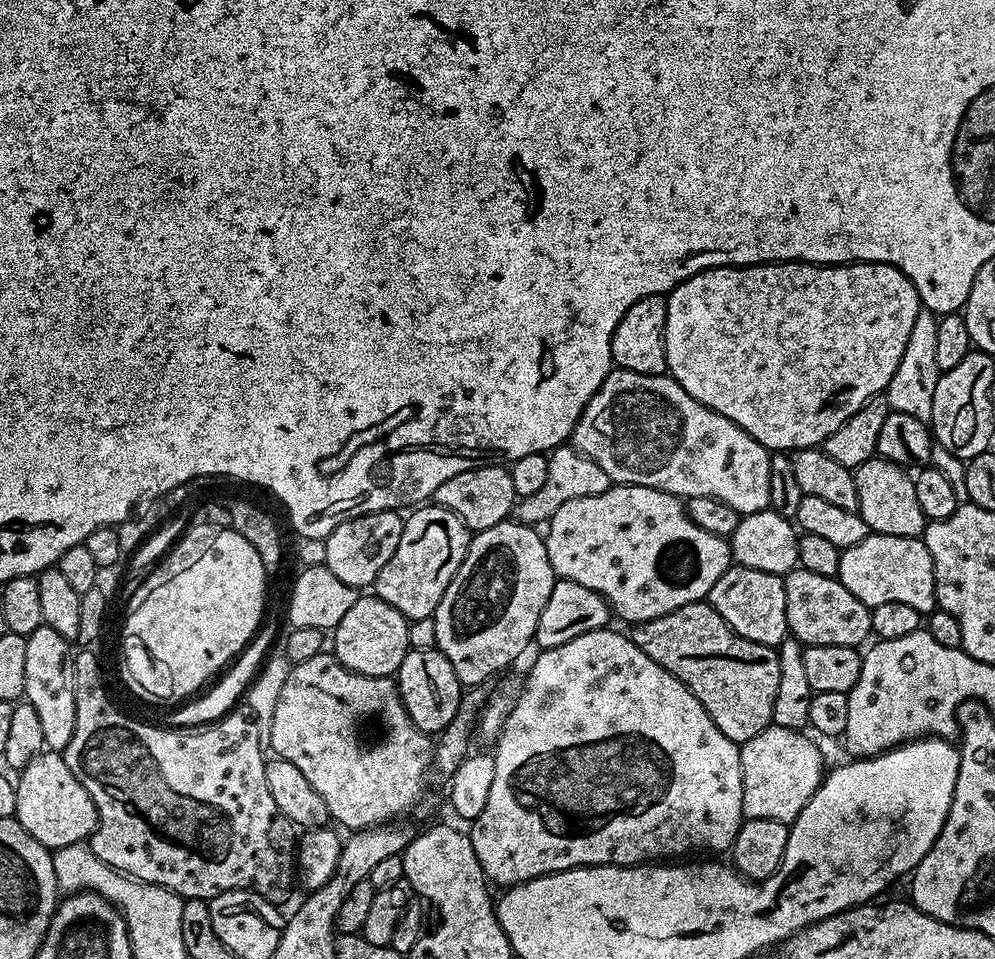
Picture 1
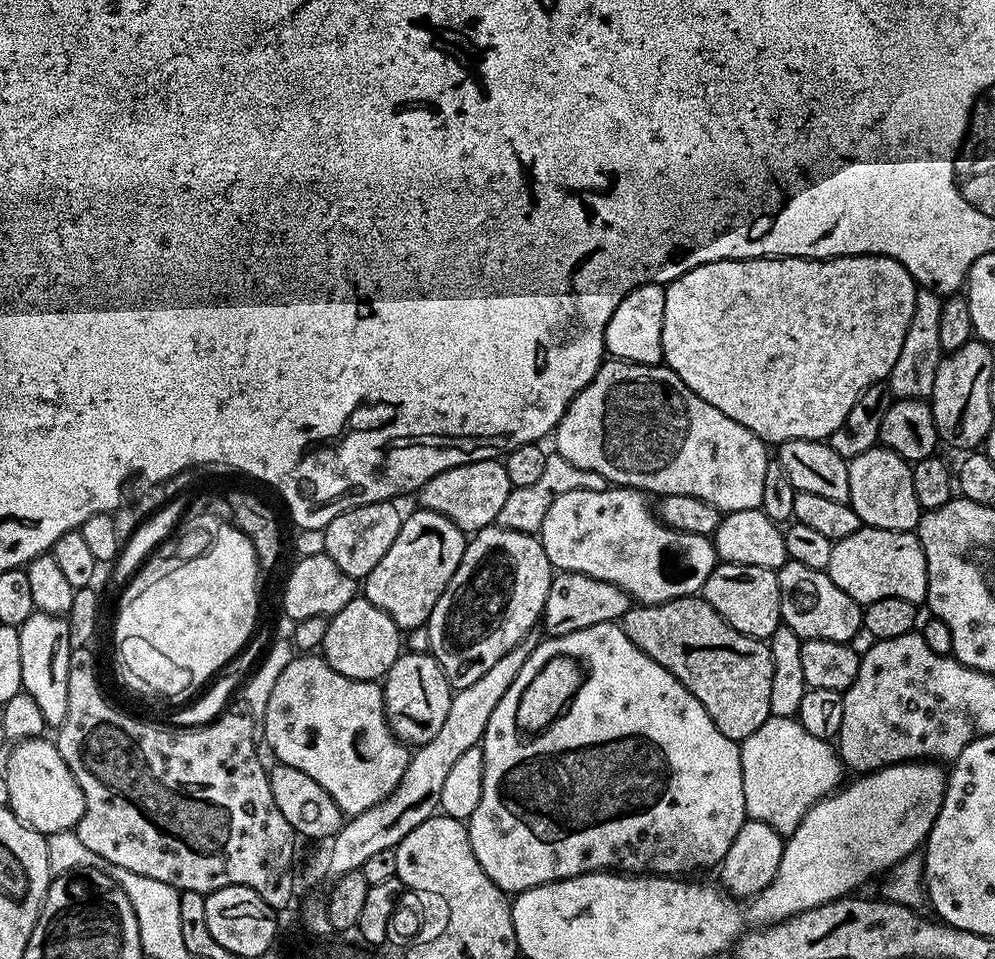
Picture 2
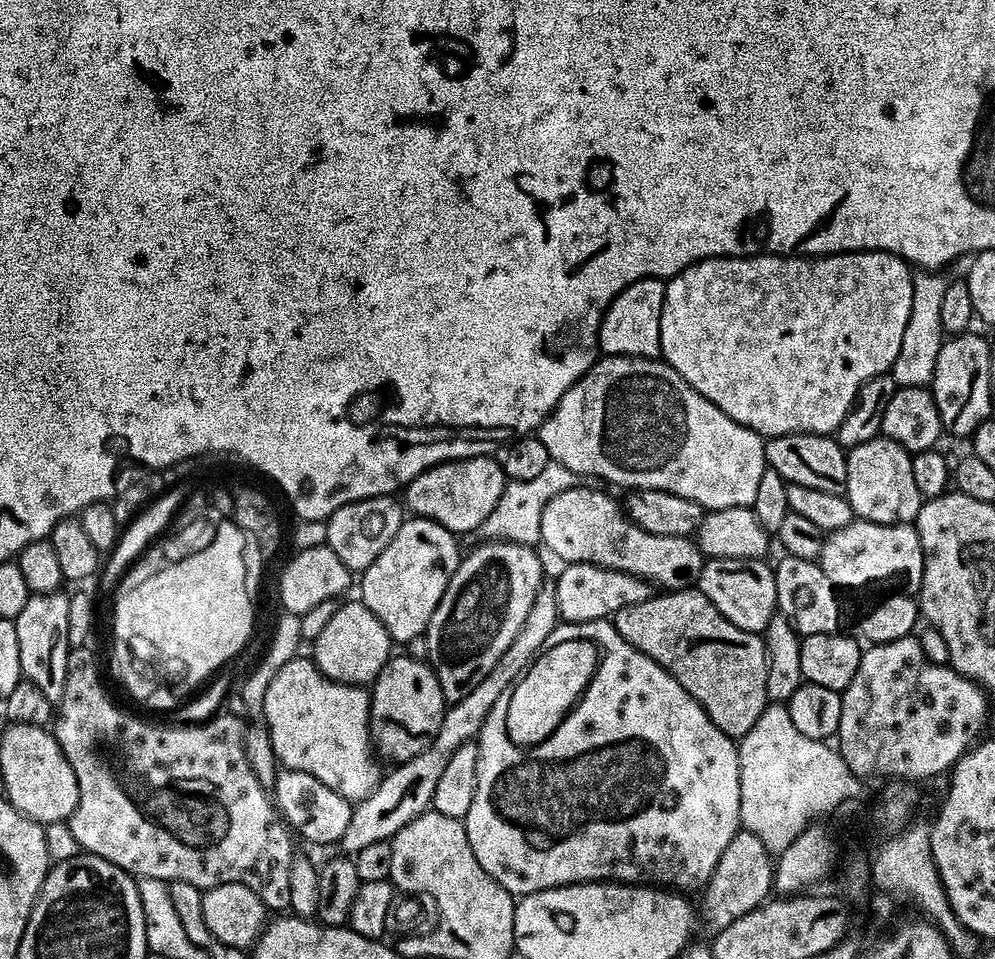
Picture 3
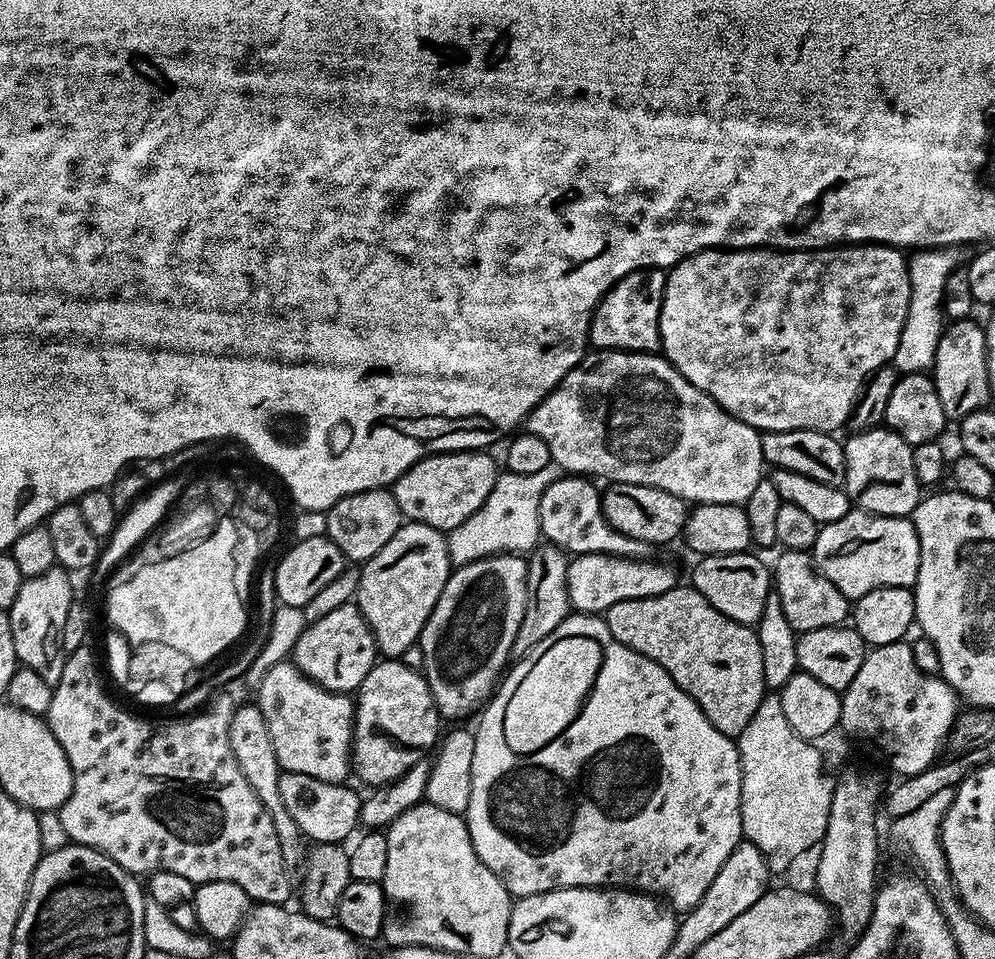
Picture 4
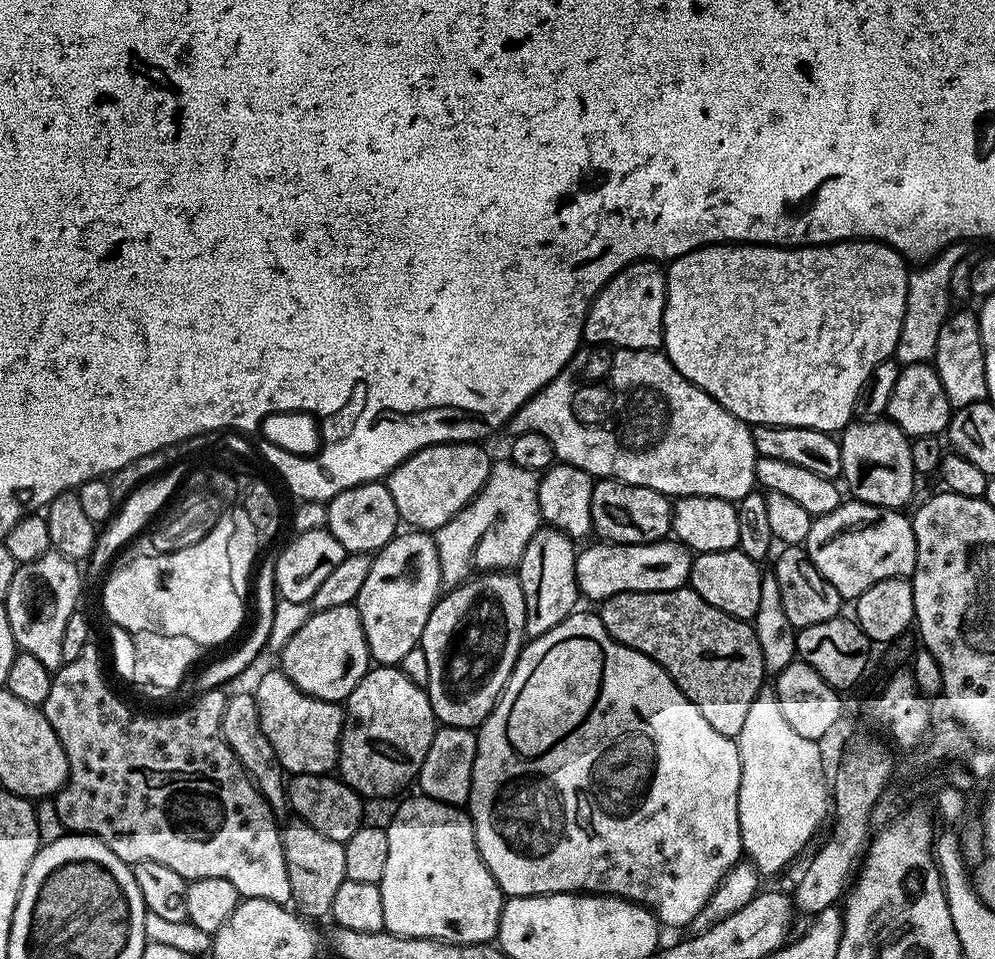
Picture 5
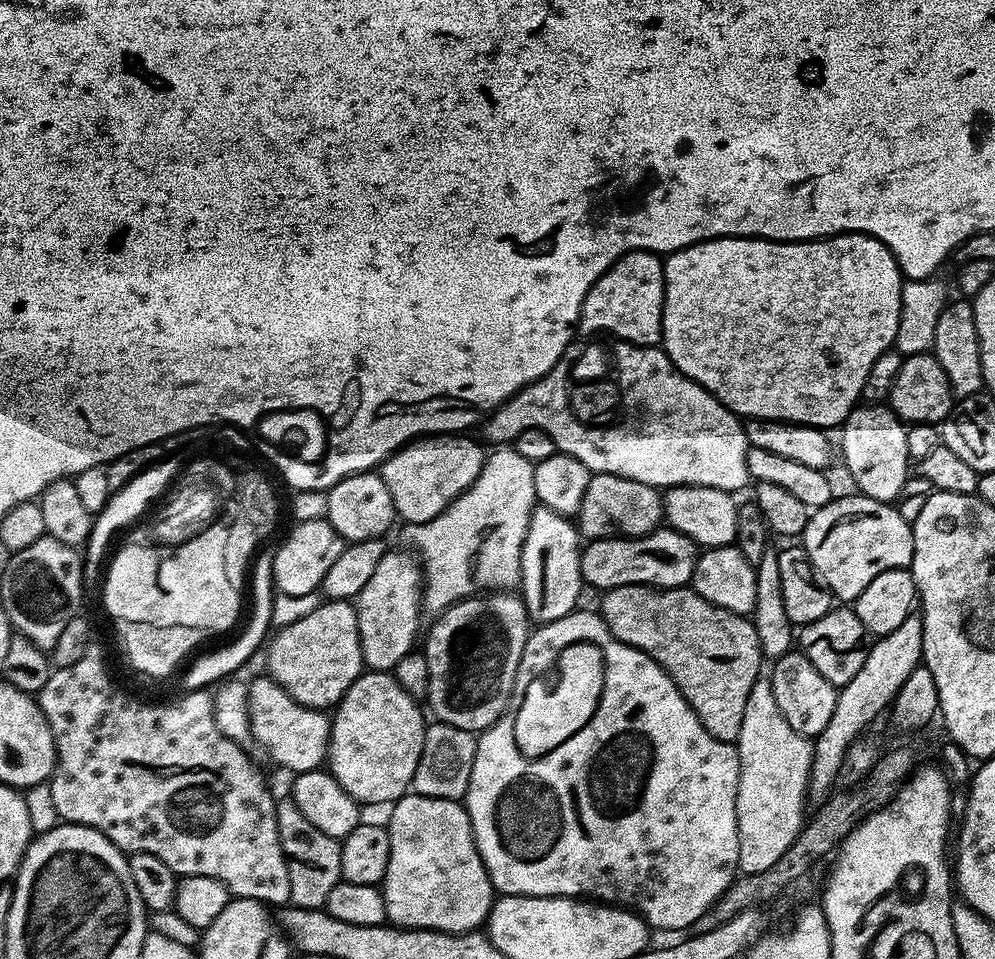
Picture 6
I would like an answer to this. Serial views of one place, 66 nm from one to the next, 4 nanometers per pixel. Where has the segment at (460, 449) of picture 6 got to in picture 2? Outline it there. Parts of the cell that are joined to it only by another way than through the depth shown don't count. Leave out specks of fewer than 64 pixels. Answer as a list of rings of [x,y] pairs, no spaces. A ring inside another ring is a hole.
[[[499,459],[479,460],[442,470],[442,474],[434,474],[430,482],[420,487],[419,507],[450,518],[450,522],[454,522],[454,526],[458,526],[466,534],[475,534],[496,524],[498,514],[502,506],[506,506],[506,498],[510,498],[512,490],[510,477],[506,475]]]

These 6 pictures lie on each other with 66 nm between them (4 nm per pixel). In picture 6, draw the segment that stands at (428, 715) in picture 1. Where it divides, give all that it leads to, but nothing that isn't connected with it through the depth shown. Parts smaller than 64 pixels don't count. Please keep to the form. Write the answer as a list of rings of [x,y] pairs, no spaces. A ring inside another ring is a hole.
[[[365,670],[335,705],[326,768],[357,804],[391,806],[411,789],[426,727],[425,709],[416,704],[417,697],[404,690],[392,672]]]

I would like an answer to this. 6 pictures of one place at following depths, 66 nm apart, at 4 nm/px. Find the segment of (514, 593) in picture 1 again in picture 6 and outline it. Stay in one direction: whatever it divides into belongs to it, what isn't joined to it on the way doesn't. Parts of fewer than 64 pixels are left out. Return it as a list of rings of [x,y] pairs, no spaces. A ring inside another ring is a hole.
[[[488,590],[456,601],[433,620],[436,621],[433,622],[428,637],[425,640],[423,637],[422,640],[422,653],[429,666],[427,707],[430,712],[432,707],[432,712],[436,715],[433,717],[439,723],[458,726],[473,734],[487,733],[509,711],[518,662],[530,635],[530,621],[523,599],[508,590]]]

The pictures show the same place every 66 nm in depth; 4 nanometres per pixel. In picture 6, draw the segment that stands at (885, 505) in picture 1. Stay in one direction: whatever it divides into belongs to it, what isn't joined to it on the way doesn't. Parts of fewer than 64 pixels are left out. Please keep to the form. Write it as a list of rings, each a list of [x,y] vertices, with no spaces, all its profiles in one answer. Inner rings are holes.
[[[864,402],[852,409],[839,432],[838,452],[839,455],[840,452],[844,455],[844,464],[856,483],[855,491],[883,504],[896,502],[904,483],[908,480],[908,464],[910,465],[910,457],[906,450],[908,428],[905,421],[883,403]]]

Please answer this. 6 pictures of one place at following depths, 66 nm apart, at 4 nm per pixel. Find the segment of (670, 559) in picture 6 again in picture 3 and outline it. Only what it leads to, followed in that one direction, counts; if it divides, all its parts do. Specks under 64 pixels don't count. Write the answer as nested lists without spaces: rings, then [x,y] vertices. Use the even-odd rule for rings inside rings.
[[[564,564],[560,577],[554,581],[560,619],[565,624],[581,624],[595,620],[608,620],[622,606],[634,606],[634,602],[646,602],[654,595],[653,585],[638,576],[618,570],[610,570],[593,564]]]

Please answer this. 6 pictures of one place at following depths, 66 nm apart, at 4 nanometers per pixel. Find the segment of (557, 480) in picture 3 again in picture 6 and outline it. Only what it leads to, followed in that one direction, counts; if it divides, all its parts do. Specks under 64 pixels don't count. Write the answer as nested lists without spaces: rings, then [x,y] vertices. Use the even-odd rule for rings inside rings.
[[[500,446],[492,451],[487,453],[478,478],[474,478],[472,485],[461,496],[452,499],[438,515],[430,518],[430,522],[414,524],[407,529],[408,540],[418,553],[424,573],[422,608],[425,613],[439,614],[467,596],[485,590],[512,590],[520,583],[522,542],[526,538],[530,514],[538,504],[534,490],[534,464],[522,458],[522,454],[518,454],[512,446]]]

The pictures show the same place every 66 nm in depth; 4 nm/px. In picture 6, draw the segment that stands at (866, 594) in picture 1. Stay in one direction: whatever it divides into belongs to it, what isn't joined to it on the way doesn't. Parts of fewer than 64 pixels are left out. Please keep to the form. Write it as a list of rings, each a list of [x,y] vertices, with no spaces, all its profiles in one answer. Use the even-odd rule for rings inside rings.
[[[851,494],[833,498],[808,517],[802,547],[814,570],[826,582],[833,597],[840,602],[855,602],[886,570],[908,568],[914,554],[914,538],[909,517],[904,517],[891,503],[883,504],[869,496]]]

